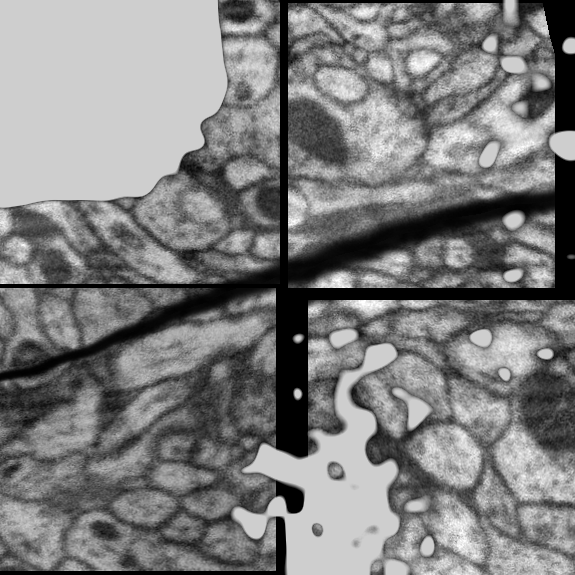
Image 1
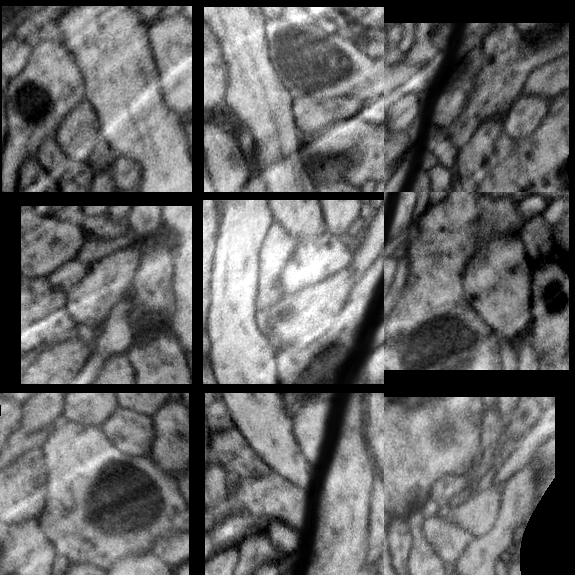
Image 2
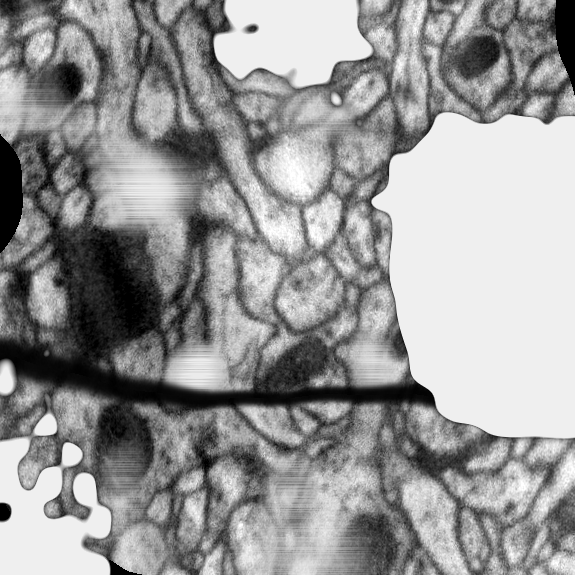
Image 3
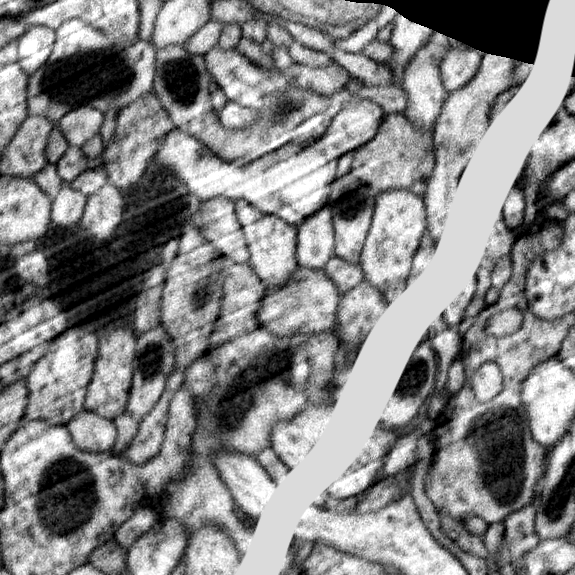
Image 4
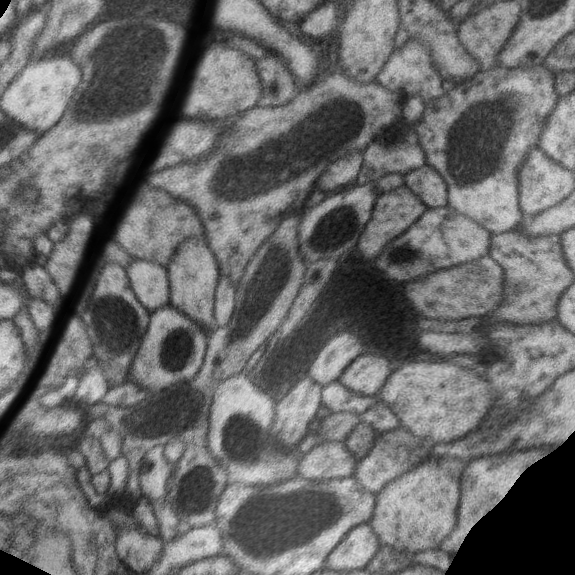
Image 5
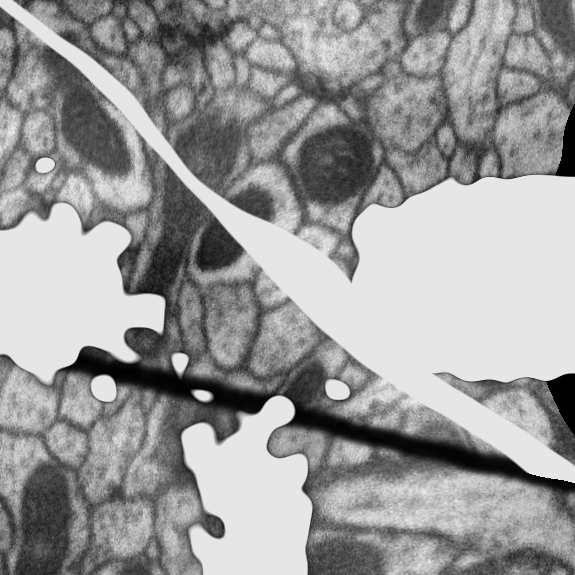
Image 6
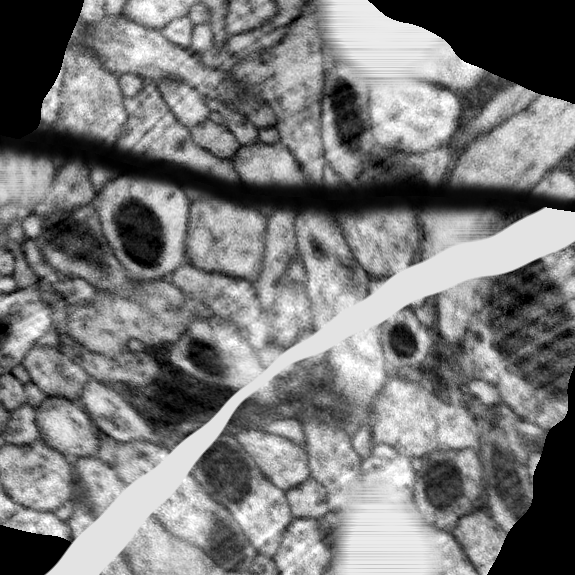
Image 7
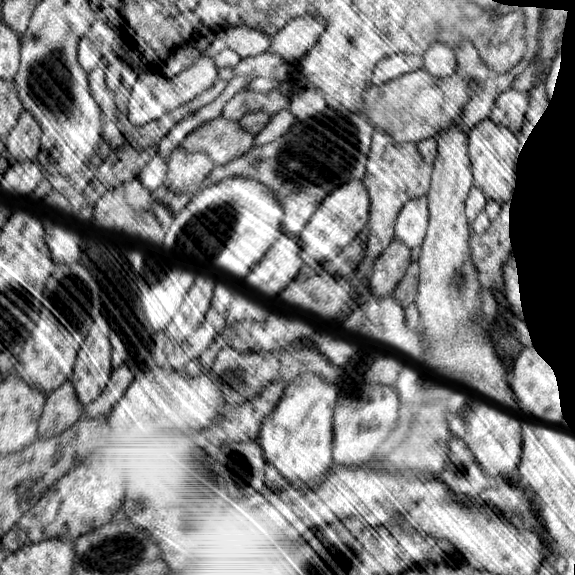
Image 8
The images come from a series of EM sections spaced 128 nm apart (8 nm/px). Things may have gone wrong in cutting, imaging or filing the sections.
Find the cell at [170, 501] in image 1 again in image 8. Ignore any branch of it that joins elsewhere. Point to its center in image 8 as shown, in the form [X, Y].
[24, 142]

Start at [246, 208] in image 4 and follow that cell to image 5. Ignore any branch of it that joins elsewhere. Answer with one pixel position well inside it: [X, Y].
[192, 277]

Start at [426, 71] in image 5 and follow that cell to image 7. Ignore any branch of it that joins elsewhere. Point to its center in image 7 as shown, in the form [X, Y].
[390, 481]

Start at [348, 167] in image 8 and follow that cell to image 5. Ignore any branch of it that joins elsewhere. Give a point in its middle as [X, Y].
[112, 329]

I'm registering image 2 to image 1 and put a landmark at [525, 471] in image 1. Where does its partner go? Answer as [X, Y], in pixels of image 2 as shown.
[72, 463]

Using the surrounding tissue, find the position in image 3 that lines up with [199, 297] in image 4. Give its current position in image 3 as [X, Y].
[228, 289]

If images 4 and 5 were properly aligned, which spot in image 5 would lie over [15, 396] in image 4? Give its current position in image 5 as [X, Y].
[499, 248]

